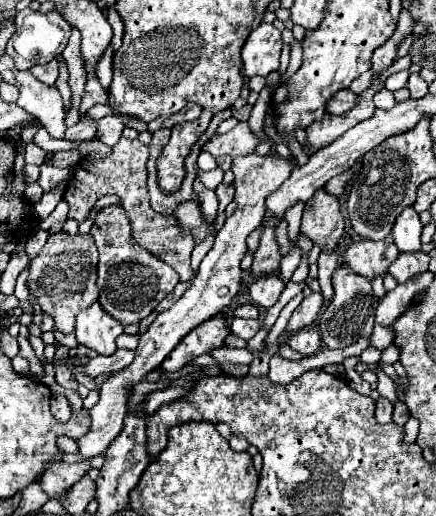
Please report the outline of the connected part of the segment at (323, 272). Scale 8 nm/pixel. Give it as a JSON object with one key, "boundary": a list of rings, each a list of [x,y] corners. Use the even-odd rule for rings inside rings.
{"boundary":[[[324,251],[318,257],[318,281],[322,287],[324,299],[332,299],[332,273],[338,265],[338,253],[336,255],[324,255]]]}

